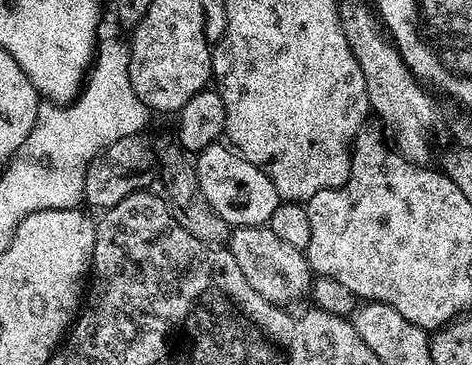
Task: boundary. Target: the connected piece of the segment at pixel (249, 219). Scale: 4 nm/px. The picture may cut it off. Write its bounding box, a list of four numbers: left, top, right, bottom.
[195,141,279,228]

